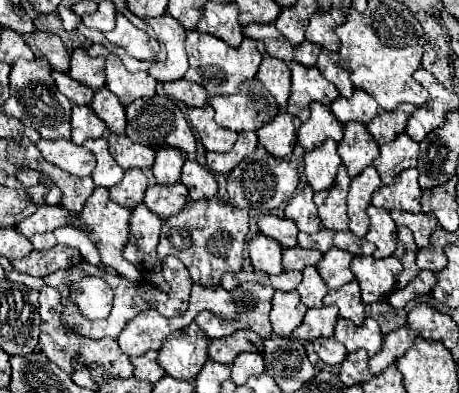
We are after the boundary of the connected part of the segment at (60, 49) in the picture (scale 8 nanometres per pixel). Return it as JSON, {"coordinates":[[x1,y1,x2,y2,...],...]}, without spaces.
{"coordinates":[[35,30,35,32,25,36,25,42,31,46,31,50,33,50,33,54,37,58,45,56,53,70,59,70,59,72,67,72,69,70,71,52,67,50,67,46,63,44,63,40,57,34]]}

